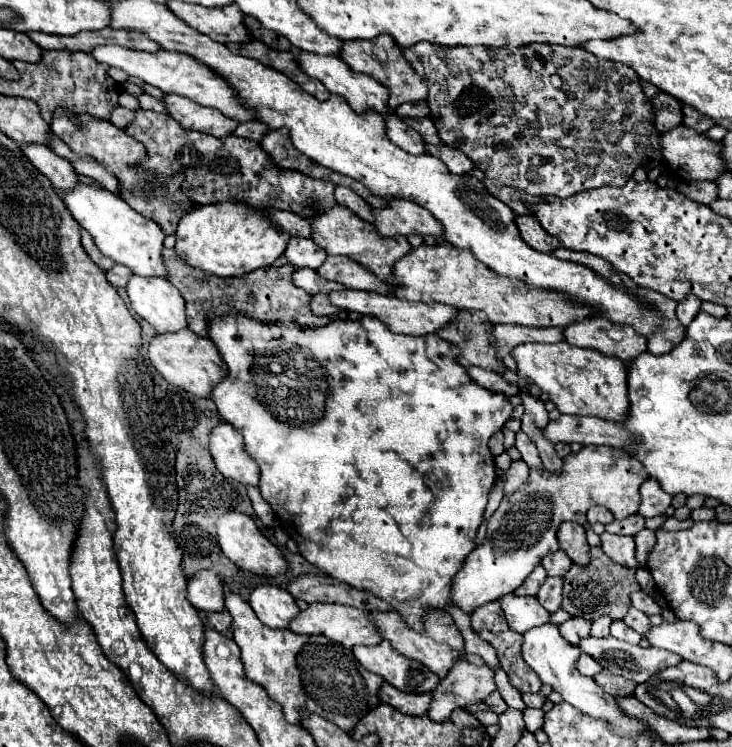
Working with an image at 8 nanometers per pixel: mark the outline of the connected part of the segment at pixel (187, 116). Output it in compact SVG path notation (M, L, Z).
M166 95L162 101L168 109L168 115L172 115L184 129L192 129L192 131L200 131L224 139L232 135L234 129L238 127L238 121L224 117L216 109L206 109L186 97Z

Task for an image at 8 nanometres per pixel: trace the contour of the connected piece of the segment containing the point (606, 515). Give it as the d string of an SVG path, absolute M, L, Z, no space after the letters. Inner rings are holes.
M592 507L588 511L588 521L590 523L604 523L604 525L608 525L608 523L614 521L614 515L610 511L606 511L604 507Z

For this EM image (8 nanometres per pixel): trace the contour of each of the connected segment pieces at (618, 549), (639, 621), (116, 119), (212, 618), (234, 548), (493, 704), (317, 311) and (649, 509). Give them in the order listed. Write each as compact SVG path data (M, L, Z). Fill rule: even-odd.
M602 533L602 551L622 567L638 567L634 537Z
M630 607L630 611L626 613L626 617L622 619L628 627L632 627L634 631L638 631L640 635L646 635L646 631L650 631L650 621L648 621L648 617L642 613L642 611L638 611L638 609L634 609L634 607Z
M116 107L116 109L112 111L112 115L110 115L110 123L114 123L114 125L120 127L120 129L128 127L132 119L134 119L134 111L124 109L124 107Z
M228 611L208 613L206 619L208 619L208 623L210 623L216 631L220 631L220 633L226 635L226 637L232 637L232 627L230 627L230 625L232 625L232 617L230 617Z
M226 513L222 515L222 519L218 519L216 523L216 531L218 531L218 543L222 547L222 553L234 561L240 569L250 571L254 575L262 575L262 577L278 577L284 575L288 569L288 563L284 559L284 555L280 553L280 549L276 545L272 545L256 527L256 523L244 515L244 513Z
M494 691L494 693L492 693L484 703L486 703L494 713L498 713L498 715L502 715L502 711L504 711L504 709L508 709L508 705L504 703L504 699L500 697L500 693L498 693L498 691Z
M324 293L314 295L310 307L312 307L312 313L314 313L314 315L334 315L334 313L340 311L338 307L334 307L334 305L328 301L328 295L324 295Z
M646 479L640 487L640 495L642 495L642 505L638 513L642 517L656 517L664 513L672 503L672 497L666 491L662 491L662 487L658 487L656 479Z

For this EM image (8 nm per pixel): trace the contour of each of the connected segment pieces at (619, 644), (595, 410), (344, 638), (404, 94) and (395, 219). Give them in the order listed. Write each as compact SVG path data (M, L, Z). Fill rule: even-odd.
M588 637L588 639L582 639L580 641L580 649L588 655L592 655L606 671L614 673L614 675L622 675L626 679L632 679L636 683L646 683L654 673L658 673L664 665L670 667L670 665L678 665L682 661L680 655L674 655L670 651L664 651L664 649L656 649L656 647L640 647L640 645L630 645L626 641L618 641L614 637L602 637L602 639L596 639L596 637Z
M566 341L560 343L526 343L526 345L518 345L512 351L516 363L518 363L518 373L522 377L532 379L534 385L538 385L544 393L550 395L550 401L556 405L556 409L560 413L566 415L592 415L592 417L600 417L600 419L608 419L608 421L618 421L622 423L622 415L626 415L626 407L630 403L626 403L626 363L622 363L616 357L606 357L602 353L598 353L596 349L580 349L574 347Z
M312 603L306 611L300 611L298 617L292 619L290 631L298 635L324 635L334 643L340 643L344 647L354 647L354 645L378 645L382 641L382 635L376 629L376 623L368 611L348 607L348 605L338 605L338 603Z
M378 35L370 41L344 41L340 59L348 63L352 71L366 73L378 79L390 91L390 109L396 109L406 101L422 101L428 95L426 81L420 79L420 75L410 67L410 63L404 59L402 49L396 45L396 41L390 35Z
M390 199L388 207L376 209L376 229L380 235L398 237L398 235L432 235L442 239L444 231L438 219L430 215L424 207L406 201L406 199Z

